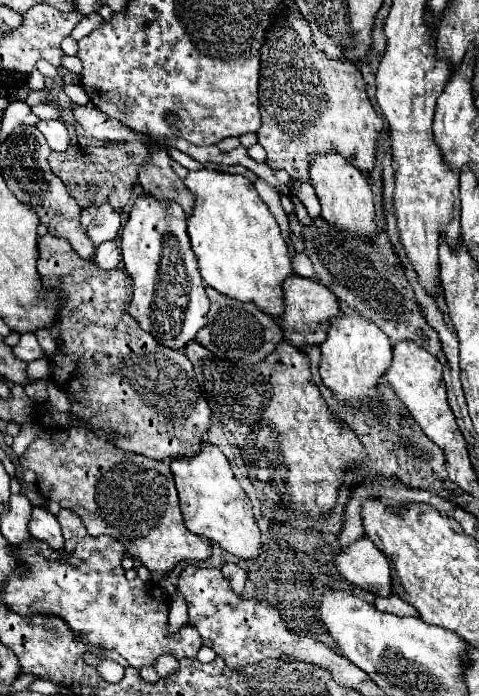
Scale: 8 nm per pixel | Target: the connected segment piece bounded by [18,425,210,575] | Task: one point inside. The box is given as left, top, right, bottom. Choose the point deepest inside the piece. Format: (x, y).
(133, 498)

